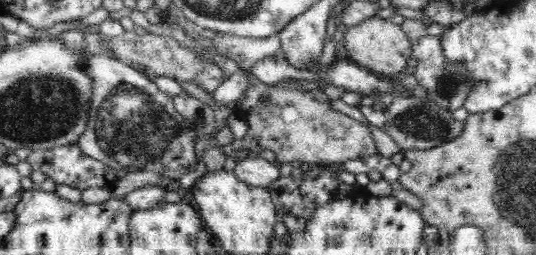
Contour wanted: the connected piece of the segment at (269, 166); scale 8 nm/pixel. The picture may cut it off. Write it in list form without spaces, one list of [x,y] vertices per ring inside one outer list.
[[[257,155],[238,160],[233,171],[240,181],[253,187],[268,187],[280,177],[278,162],[272,163]]]

